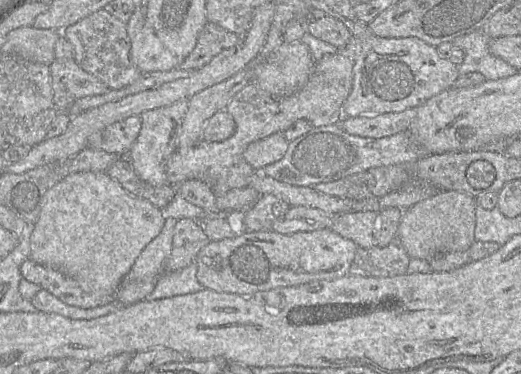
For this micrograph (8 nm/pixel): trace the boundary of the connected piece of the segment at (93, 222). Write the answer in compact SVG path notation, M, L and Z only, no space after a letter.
M105 172L70 174L44 195L30 237L29 258L74 278L85 291L114 295L164 222L161 209L130 194Z

